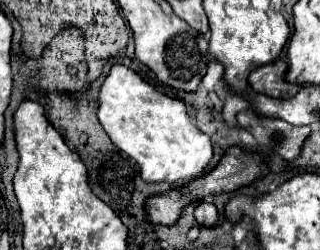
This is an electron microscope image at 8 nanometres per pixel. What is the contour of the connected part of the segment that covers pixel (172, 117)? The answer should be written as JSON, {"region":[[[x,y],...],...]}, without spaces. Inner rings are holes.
{"region":[[[115,63],[99,91],[99,123],[111,143],[133,157],[149,183],[187,183],[199,177],[213,157],[209,137],[189,123],[185,103],[161,93],[133,69]]]}

